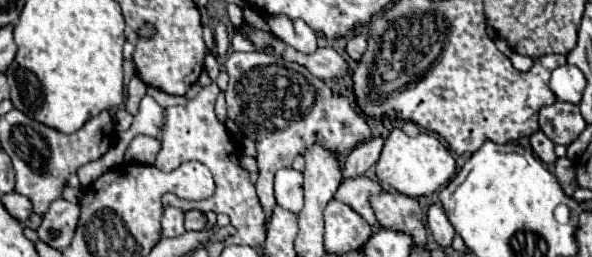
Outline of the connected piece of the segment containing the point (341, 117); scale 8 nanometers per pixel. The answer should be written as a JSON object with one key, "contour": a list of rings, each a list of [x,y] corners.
{"contour":[[[234,51],[234,53],[230,53],[230,57],[226,61],[226,71],[230,75],[230,83],[226,89],[228,117],[234,119],[242,127],[242,133],[246,137],[256,141],[256,149],[258,149],[256,159],[258,159],[260,177],[258,177],[255,186],[258,199],[266,211],[266,217],[270,217],[272,207],[274,207],[274,173],[278,169],[290,167],[296,155],[304,155],[304,151],[308,147],[312,147],[314,143],[324,145],[324,149],[328,149],[330,153],[346,155],[358,143],[364,143],[372,137],[370,125],[354,109],[350,99],[344,95],[332,93],[332,89],[324,81],[320,81],[318,77],[312,77],[312,73],[308,73],[308,69],[304,69],[302,65],[284,61],[282,57],[268,55],[268,53],[238,53],[238,51]]]}

